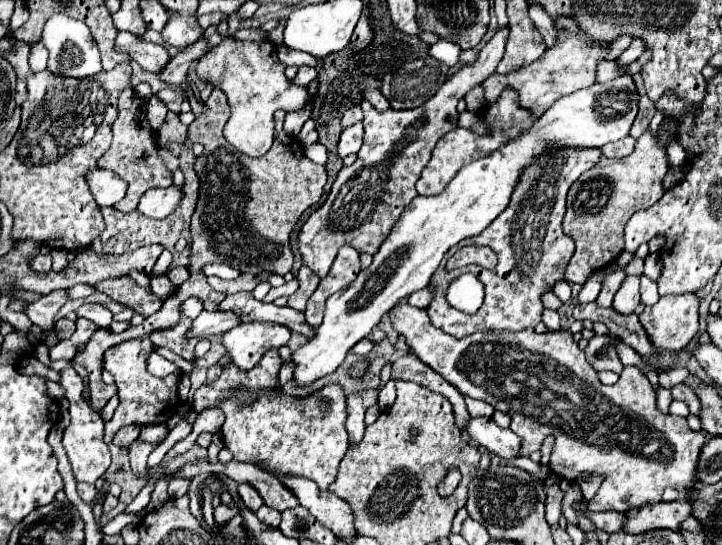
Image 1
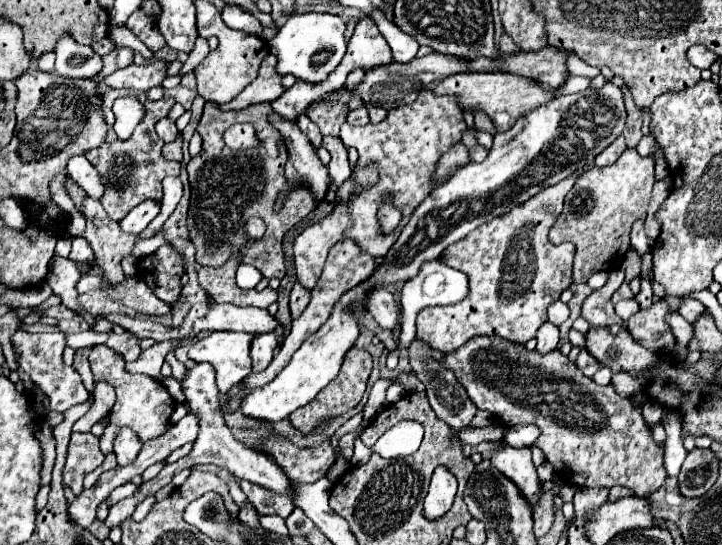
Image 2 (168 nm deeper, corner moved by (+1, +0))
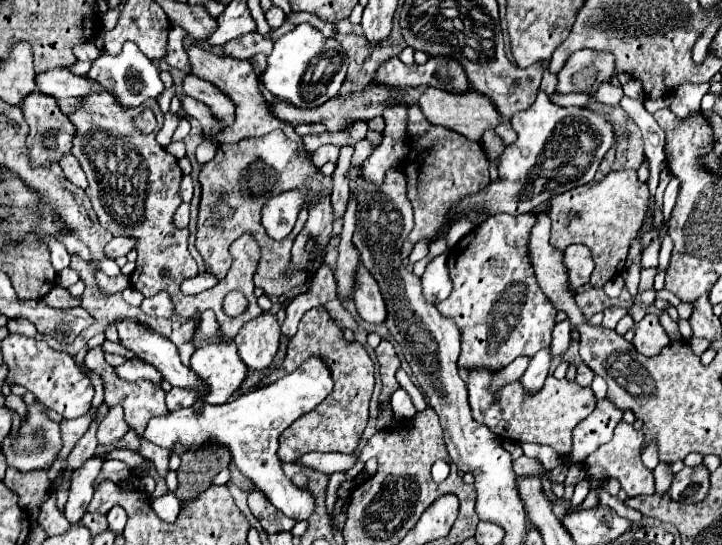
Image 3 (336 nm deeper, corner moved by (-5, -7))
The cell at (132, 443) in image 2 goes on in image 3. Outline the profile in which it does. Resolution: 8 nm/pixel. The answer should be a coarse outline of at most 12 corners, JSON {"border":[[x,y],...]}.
{"border":[[110,407],[98,427],[98,443],[122,441],[130,427],[122,407]]}

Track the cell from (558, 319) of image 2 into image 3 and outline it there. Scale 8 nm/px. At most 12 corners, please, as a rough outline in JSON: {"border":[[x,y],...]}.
{"border":[[568,319],[556,323],[552,333],[552,353],[568,349],[572,325]]}

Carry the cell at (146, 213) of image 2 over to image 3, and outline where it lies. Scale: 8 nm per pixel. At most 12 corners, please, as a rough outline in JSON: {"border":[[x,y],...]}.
{"border":[[114,237],[106,245],[106,257],[116,259],[132,251],[134,237]]}

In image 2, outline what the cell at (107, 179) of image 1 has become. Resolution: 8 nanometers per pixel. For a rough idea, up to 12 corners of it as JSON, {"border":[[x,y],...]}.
{"border":[[72,156],[66,172],[90,198],[104,194],[86,156]]}

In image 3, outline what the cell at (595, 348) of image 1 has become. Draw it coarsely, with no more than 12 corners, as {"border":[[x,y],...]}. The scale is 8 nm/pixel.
{"border":[[578,365],[578,385],[592,385],[594,371],[588,365]]}

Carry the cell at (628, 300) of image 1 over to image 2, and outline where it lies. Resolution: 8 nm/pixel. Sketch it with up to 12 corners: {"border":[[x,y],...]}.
{"border":[[620,300],[616,304],[616,314],[628,320],[640,310],[638,302]]}

